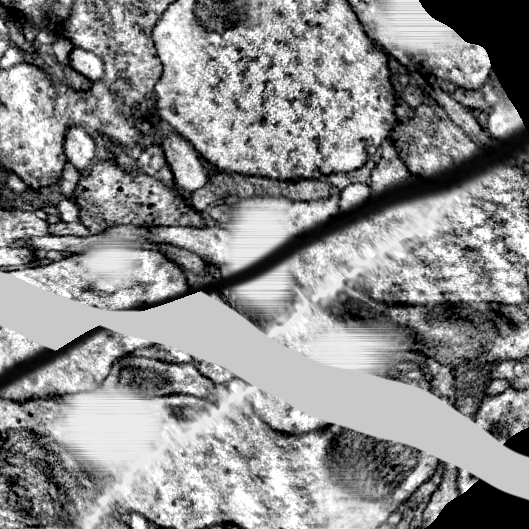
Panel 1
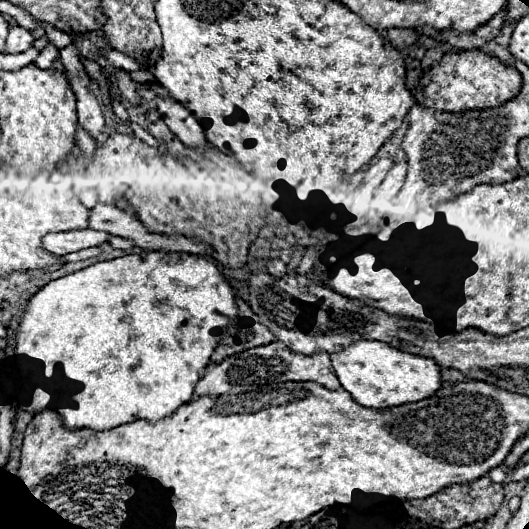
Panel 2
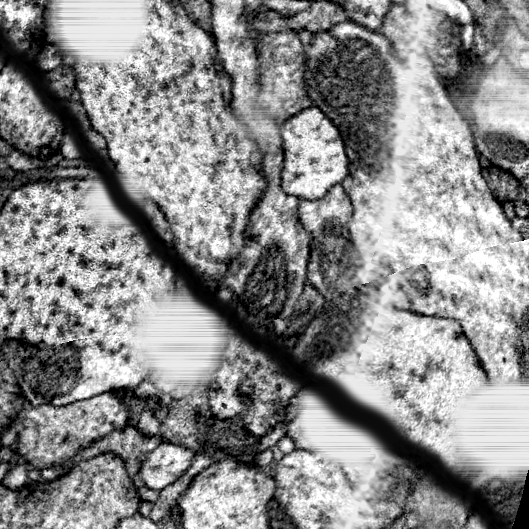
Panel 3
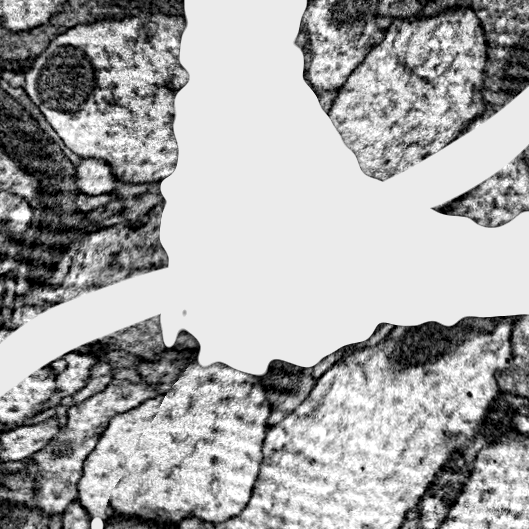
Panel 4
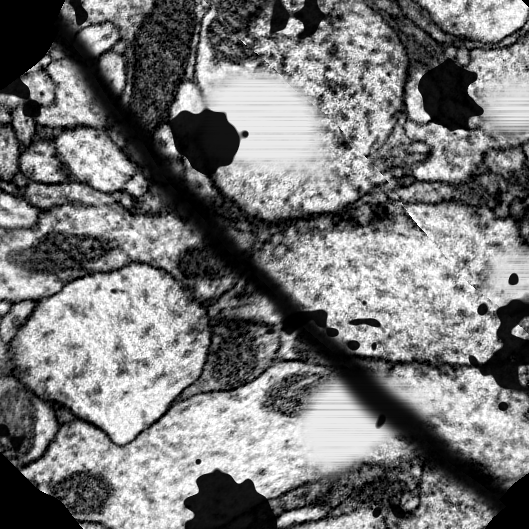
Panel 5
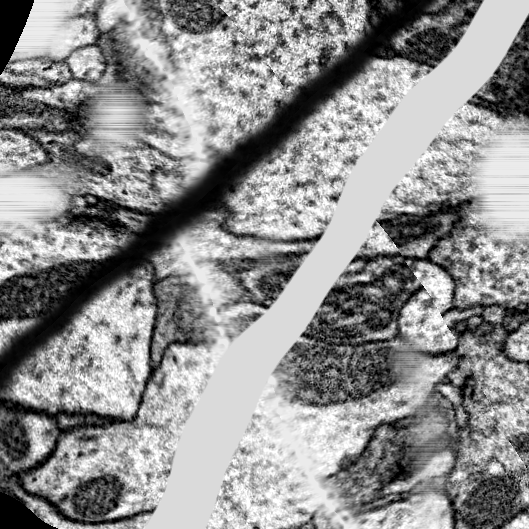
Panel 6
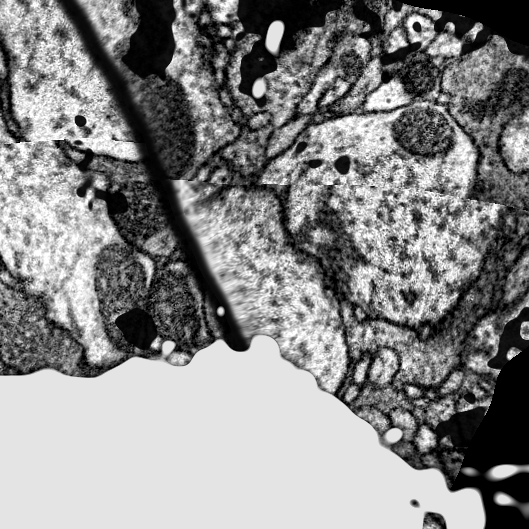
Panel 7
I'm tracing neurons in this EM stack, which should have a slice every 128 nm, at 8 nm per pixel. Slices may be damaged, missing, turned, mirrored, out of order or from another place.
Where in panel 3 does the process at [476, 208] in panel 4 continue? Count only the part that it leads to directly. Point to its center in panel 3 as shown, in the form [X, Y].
[283, 93]

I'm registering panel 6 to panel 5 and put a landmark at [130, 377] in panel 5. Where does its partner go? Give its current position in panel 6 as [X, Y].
[103, 335]

